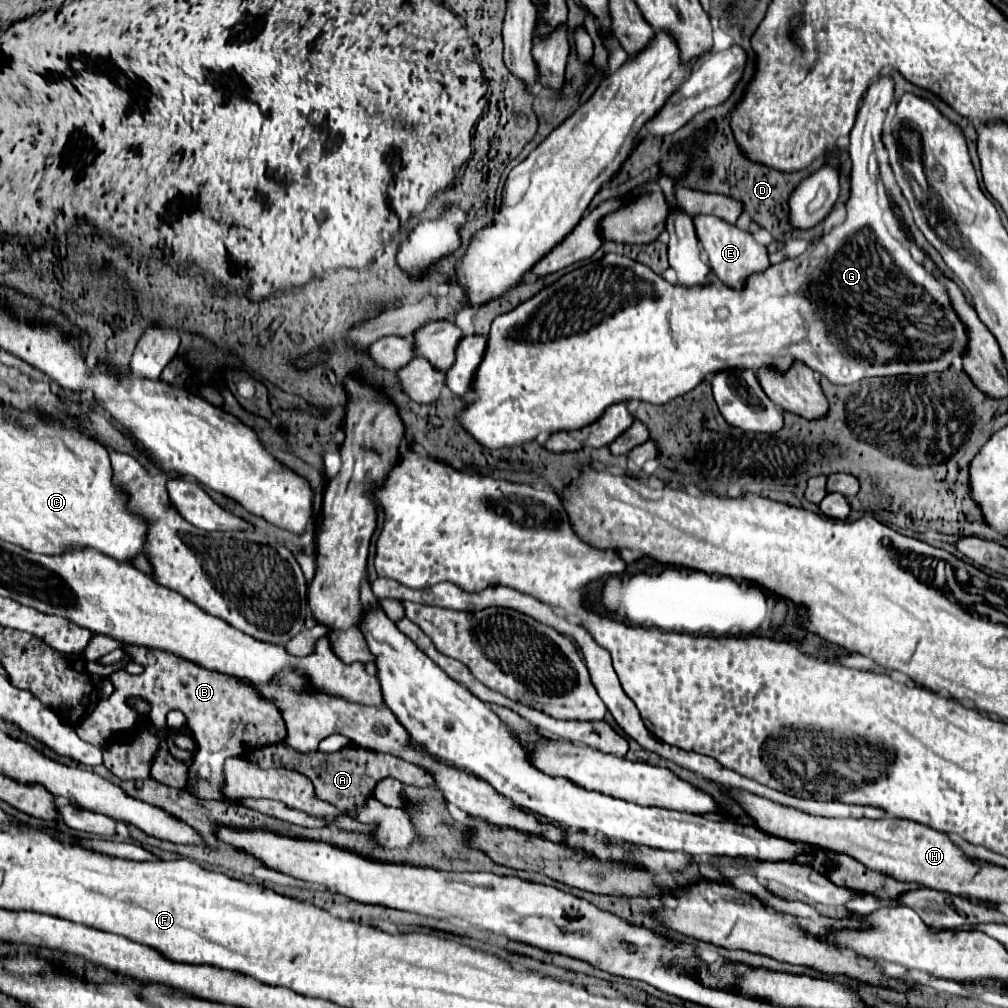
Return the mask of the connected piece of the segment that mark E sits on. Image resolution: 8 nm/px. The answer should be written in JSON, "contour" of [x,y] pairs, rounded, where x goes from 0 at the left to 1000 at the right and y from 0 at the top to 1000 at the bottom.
{"contour":[[[690,212],[688,216],[688,226],[690,226],[690,234],[702,254],[704,266],[706,270],[712,274],[712,278],[728,288],[736,288],[738,278],[754,268],[760,268],[764,264],[762,260],[762,250],[756,242],[752,242],[744,230],[736,230],[730,224],[710,216],[710,214],[698,214],[698,212]]]}

